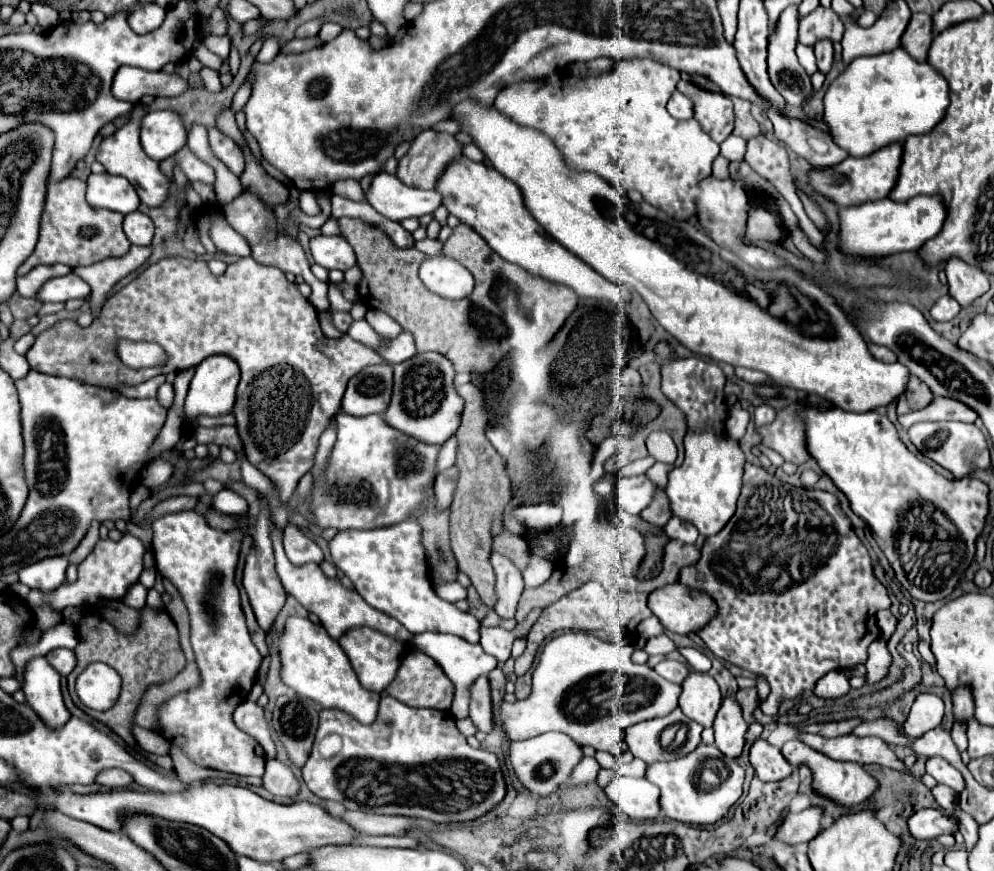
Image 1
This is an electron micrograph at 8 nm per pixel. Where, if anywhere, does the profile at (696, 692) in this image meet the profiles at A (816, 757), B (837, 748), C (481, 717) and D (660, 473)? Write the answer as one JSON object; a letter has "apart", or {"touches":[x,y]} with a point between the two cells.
{"A":"apart","B":"apart","C":"apart","D":"apart"}

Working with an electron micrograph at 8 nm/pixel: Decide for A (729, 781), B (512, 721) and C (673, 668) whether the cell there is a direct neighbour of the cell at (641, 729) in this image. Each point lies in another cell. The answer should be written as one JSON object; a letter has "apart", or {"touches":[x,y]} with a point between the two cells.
{"A":{"touches":[677,757]},"B":{"touches":[643,721]},"C":"apart"}

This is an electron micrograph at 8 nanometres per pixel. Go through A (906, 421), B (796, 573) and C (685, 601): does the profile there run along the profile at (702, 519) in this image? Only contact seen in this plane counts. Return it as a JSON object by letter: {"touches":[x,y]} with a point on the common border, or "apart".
{"A":"apart","B":{"touches":[735,503]},"C":"apart"}

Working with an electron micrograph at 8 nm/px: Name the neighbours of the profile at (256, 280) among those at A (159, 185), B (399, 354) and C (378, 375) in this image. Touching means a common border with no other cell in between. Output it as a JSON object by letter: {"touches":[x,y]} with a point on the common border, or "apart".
{"A":"apart","B":{"touches":[380,356]},"C":{"touches":[355,375]}}

